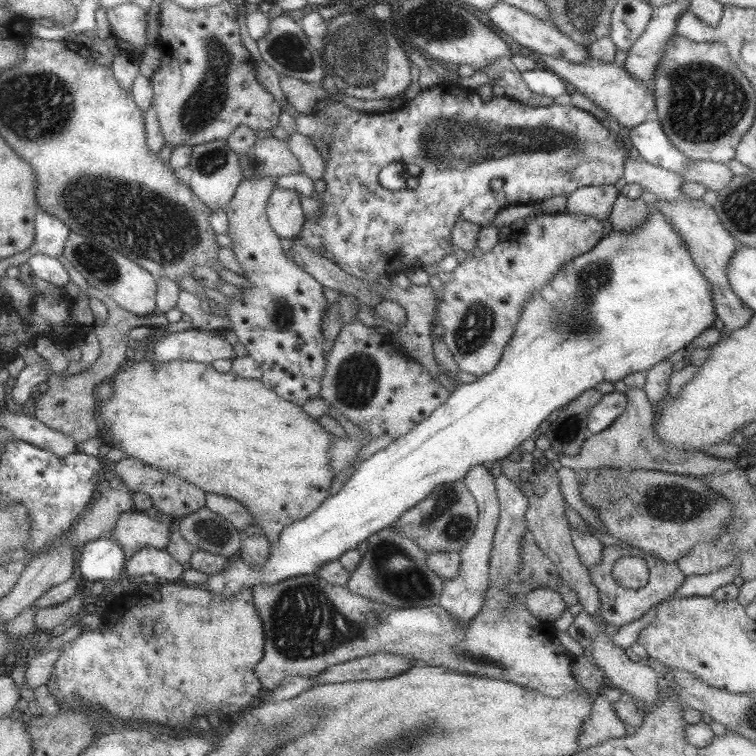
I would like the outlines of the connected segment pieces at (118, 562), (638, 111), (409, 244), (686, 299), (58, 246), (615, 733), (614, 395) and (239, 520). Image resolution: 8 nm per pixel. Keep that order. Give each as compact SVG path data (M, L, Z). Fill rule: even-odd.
M100 536L97 540L82 544L82 554L79 554L77 568L84 582L101 580L115 581L114 594L123 593L120 579L123 577L122 569L126 565L126 559L121 545L111 537Z
M531 52L537 62L542 64L545 70L553 72L561 81L567 85L569 93L579 92L587 96L591 102L603 108L609 116L617 120L618 125L631 129L643 122L647 116L651 116L655 108L653 82L650 84L640 84L638 80L632 78L622 65L611 62L597 61L593 59L583 60L583 62L569 62L565 58L555 58L547 54Z
M442 82L440 85L431 88L430 90L420 91L412 100L408 100L399 108L390 112L367 113L349 109L338 103L328 103L327 105L318 107L315 114L321 112L324 116L328 116L334 121L334 126L331 127L330 136L323 140L327 145L329 158L323 160L322 180L325 181L325 190L317 194L317 201L321 203L322 214L318 218L306 218L298 234L298 239L311 251L331 259L335 265L343 269L345 273L367 281L369 285L377 283L379 274L387 277L392 277L399 272L411 267L423 267L424 265L435 265L441 258L447 254L447 246L450 243L451 229L457 220L465 220L471 222L475 226L487 227L490 221L495 217L495 214L508 205L532 205L544 198L552 196L567 196L576 188L585 186L607 186L613 185L623 174L623 162L628 156L625 144L620 141L617 136L611 136L609 129L605 128L601 121L595 116L585 113L583 110L574 108L566 101L554 102L546 106L527 106L521 102L515 101L510 97L501 96L491 97L489 102L483 102L473 88L463 88L453 84ZM399 161L401 163L416 164L420 168L417 176L417 186L411 190L390 191L387 188L381 187L377 181L377 172L383 164L387 162ZM493 178L501 178L503 185L499 190L493 191L489 187L489 182Z
M651 204L649 206L648 216L642 224L639 224L635 229L629 231L612 229L612 231L603 235L591 250L576 256L573 260L570 260L570 262L561 264L559 270L556 270L555 274L549 278L549 282L545 282L545 286L541 286L539 290L533 290L533 292L525 298L525 304L521 306L521 314L519 314L519 318L517 318L517 324L513 326L513 334L511 334L507 346L505 346L502 351L501 359L495 364L493 370L490 370L482 377L477 377L474 382L456 383L455 389L449 393L447 400L437 406L427 418L423 418L423 420L418 422L409 432L402 434L398 438L394 438L387 447L378 450L369 456L369 458L359 461L357 468L354 468L350 477L343 483L341 488L337 490L337 493L327 495L327 498L325 498L317 508L311 510L309 514L306 514L305 517L290 522L286 527L281 529L277 541L270 544L269 555L267 555L267 559L262 563L260 568L246 564L239 556L235 555L229 560L229 564L224 570L207 575L207 580L205 580L205 583L203 583L201 587L203 587L206 592L229 600L231 596L238 594L242 589L253 589L255 586L272 586L274 583L281 582L281 580L302 576L302 574L313 575L318 570L318 567L321 567L327 562L338 560L339 555L345 553L347 550L356 549L357 544L366 541L371 534L375 534L379 532L379 530L391 526L405 510L409 510L409 508L427 498L427 495L431 493L437 485L462 480L469 468L475 465L490 465L495 460L505 459L512 450L518 448L523 440L527 440L529 437L531 438L533 431L537 429L540 422L543 422L543 420L549 416L549 413L557 410L559 406L563 406L563 404L565 405L574 398L577 398L583 391L595 388L595 385L599 384L599 382L614 383L617 380L621 380L624 376L627 376L627 374L631 374L631 372L647 370L649 367L657 364L657 362L674 354L680 348L685 348L697 334L701 334L701 331L713 327L713 320L715 320L716 317L715 311L713 310L713 301L711 301L711 285L707 283L707 279L703 277L701 271L693 265L693 259L689 257L689 251L685 248L685 243L683 243L681 237L675 233L675 229L673 229L670 221Z
M38 211L34 220L34 240L27 249L27 254L41 253L57 259L62 254L65 240L70 233L69 228L63 221L43 211Z
M596 696L592 704L592 714L585 718L579 734L577 734L577 748L586 749L597 746L599 742L609 739L625 737L625 724L615 716L611 702Z
M612 391L602 394L596 405L589 407L586 428L590 434L605 430L625 410L627 398L625 393Z
M205 493L203 507L208 508L215 514L223 516L225 520L231 522L240 531L244 530L248 524L255 523L253 514L243 504L220 494Z

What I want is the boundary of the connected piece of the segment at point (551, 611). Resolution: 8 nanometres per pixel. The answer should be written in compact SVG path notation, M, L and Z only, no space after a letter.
M548 588L532 589L523 596L523 603L536 619L552 623L567 609L557 591Z

